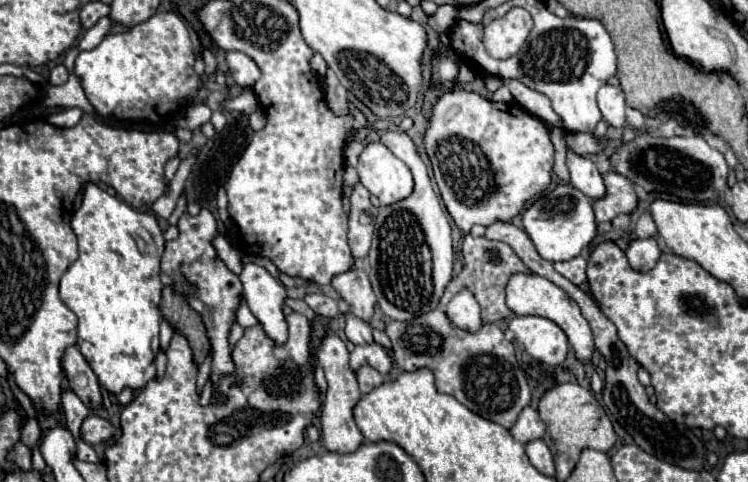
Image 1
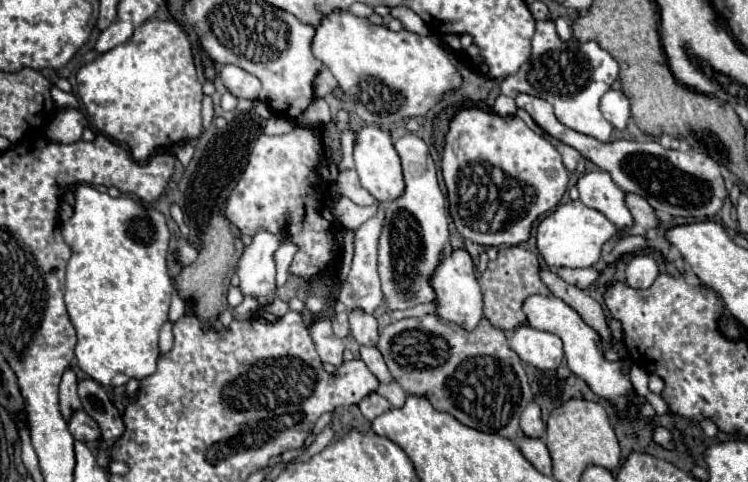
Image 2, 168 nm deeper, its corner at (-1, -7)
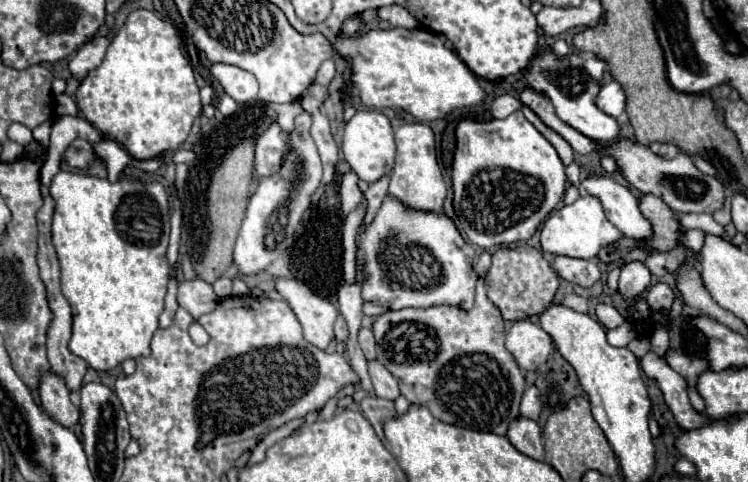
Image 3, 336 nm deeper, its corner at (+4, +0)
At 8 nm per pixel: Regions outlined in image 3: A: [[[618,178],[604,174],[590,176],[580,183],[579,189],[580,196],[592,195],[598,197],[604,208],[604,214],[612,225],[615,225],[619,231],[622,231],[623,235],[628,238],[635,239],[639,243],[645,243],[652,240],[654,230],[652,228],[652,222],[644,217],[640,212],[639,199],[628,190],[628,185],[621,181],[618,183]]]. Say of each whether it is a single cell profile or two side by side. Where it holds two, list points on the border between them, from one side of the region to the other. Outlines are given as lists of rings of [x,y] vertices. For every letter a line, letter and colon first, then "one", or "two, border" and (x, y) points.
A: one

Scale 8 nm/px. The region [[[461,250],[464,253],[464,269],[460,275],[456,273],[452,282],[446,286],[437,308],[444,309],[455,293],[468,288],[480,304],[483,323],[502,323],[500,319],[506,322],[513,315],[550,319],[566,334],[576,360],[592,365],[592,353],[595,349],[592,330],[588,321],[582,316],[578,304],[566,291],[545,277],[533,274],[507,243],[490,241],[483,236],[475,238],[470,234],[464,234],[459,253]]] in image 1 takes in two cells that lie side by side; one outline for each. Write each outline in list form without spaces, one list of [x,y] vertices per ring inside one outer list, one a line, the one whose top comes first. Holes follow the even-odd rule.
[[[470,234],[462,235],[462,243],[459,253],[464,253],[464,269],[462,273],[454,275],[452,282],[446,286],[437,308],[444,309],[455,293],[463,288],[472,291],[476,301],[481,307],[481,318],[483,323],[502,323],[500,319],[506,322],[514,314],[508,305],[506,305],[506,286],[508,280],[516,273],[531,274],[531,269],[520,260],[516,252],[507,243],[494,242],[479,236],[477,238]]]
[[[516,273],[508,280],[506,286],[506,305],[515,316],[544,317],[556,323],[566,334],[569,346],[574,350],[576,360],[583,364],[592,365],[592,353],[595,349],[592,330],[588,321],[582,316],[578,304],[569,297],[566,291],[540,275]]]

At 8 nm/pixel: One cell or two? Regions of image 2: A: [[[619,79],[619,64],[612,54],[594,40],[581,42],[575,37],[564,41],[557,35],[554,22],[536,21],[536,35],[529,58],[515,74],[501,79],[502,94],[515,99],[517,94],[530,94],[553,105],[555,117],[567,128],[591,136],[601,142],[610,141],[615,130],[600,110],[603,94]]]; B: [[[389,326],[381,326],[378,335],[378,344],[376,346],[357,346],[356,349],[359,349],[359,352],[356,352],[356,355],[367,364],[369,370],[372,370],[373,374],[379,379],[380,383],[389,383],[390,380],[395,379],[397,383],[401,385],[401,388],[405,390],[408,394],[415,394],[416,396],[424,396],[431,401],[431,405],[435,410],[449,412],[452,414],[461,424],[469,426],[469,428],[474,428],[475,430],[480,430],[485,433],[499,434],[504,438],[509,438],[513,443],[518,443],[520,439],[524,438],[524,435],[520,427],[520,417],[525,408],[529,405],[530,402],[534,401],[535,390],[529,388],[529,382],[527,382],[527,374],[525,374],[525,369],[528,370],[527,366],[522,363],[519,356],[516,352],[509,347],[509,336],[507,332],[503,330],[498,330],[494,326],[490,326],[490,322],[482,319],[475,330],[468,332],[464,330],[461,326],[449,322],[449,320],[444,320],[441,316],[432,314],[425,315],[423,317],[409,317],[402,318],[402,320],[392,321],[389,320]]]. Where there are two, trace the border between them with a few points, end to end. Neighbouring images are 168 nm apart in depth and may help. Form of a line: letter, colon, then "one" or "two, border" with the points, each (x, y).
A: one
B: two, border (375, 347), (380, 351), (384, 364), (392, 378)

